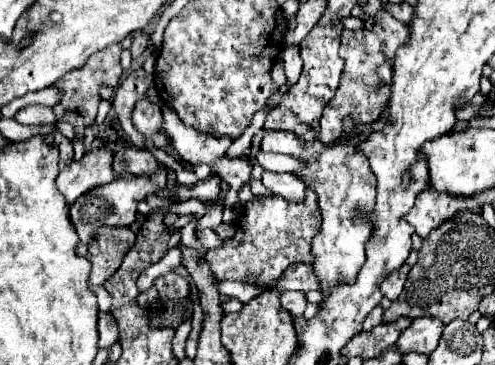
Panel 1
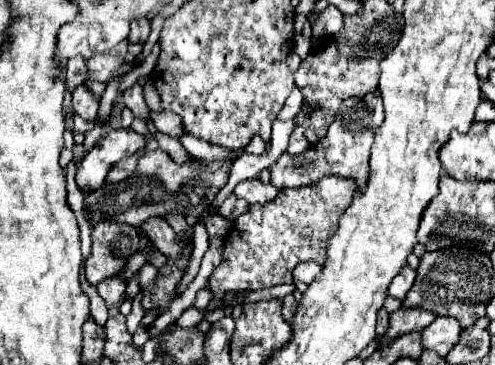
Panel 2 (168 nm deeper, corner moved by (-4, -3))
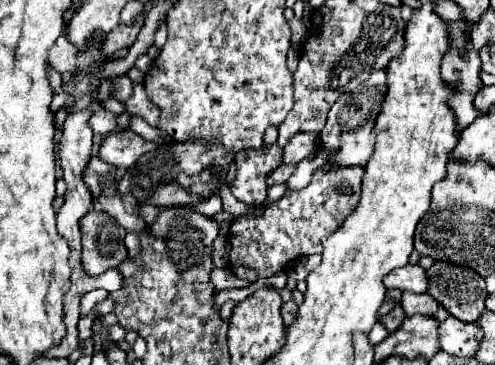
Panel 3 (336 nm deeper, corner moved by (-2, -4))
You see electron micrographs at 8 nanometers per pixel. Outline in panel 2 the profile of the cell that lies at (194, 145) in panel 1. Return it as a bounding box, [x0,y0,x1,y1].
[150,111,182,137]

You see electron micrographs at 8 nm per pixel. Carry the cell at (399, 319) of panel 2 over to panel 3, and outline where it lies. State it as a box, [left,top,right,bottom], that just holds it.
[400,292,448,322]

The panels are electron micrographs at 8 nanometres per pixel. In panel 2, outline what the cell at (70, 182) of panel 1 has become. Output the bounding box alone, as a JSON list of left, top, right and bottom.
[76,129,146,189]

